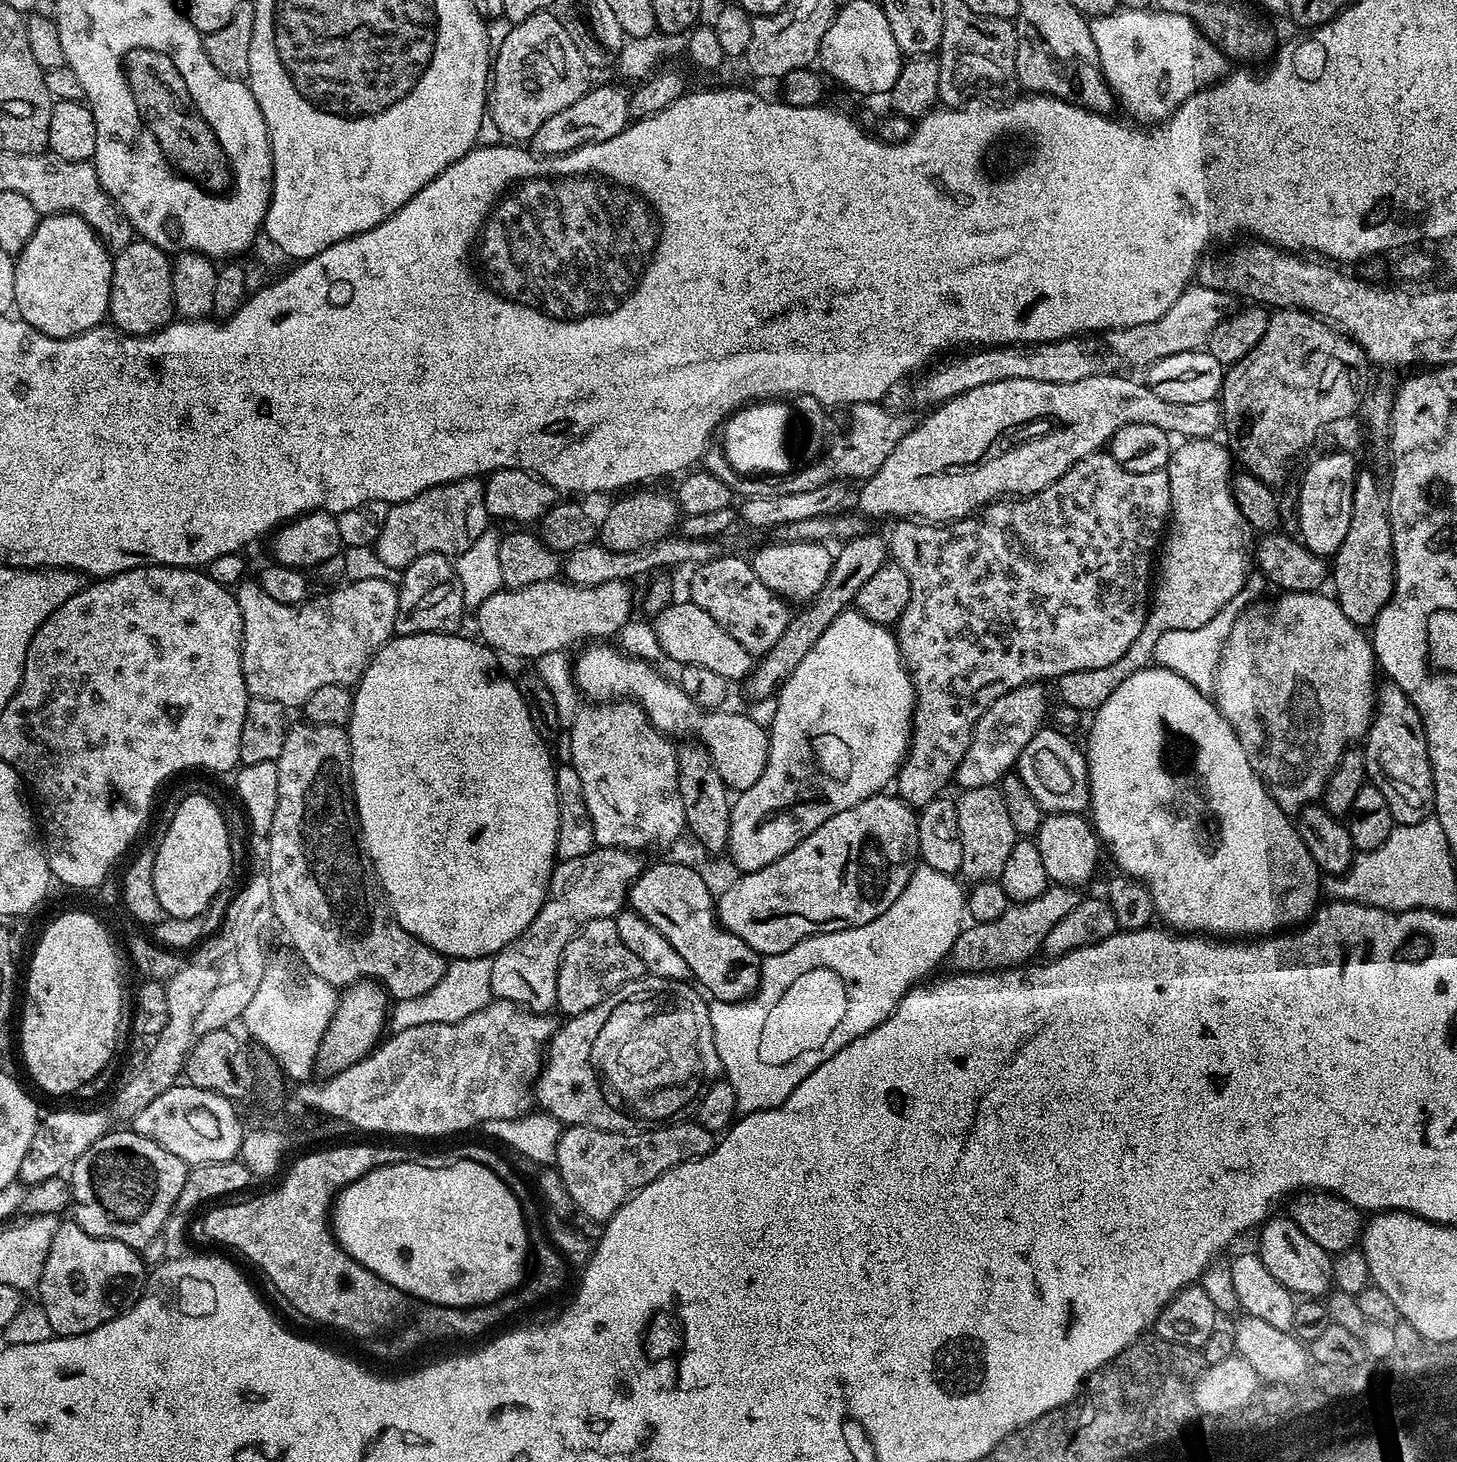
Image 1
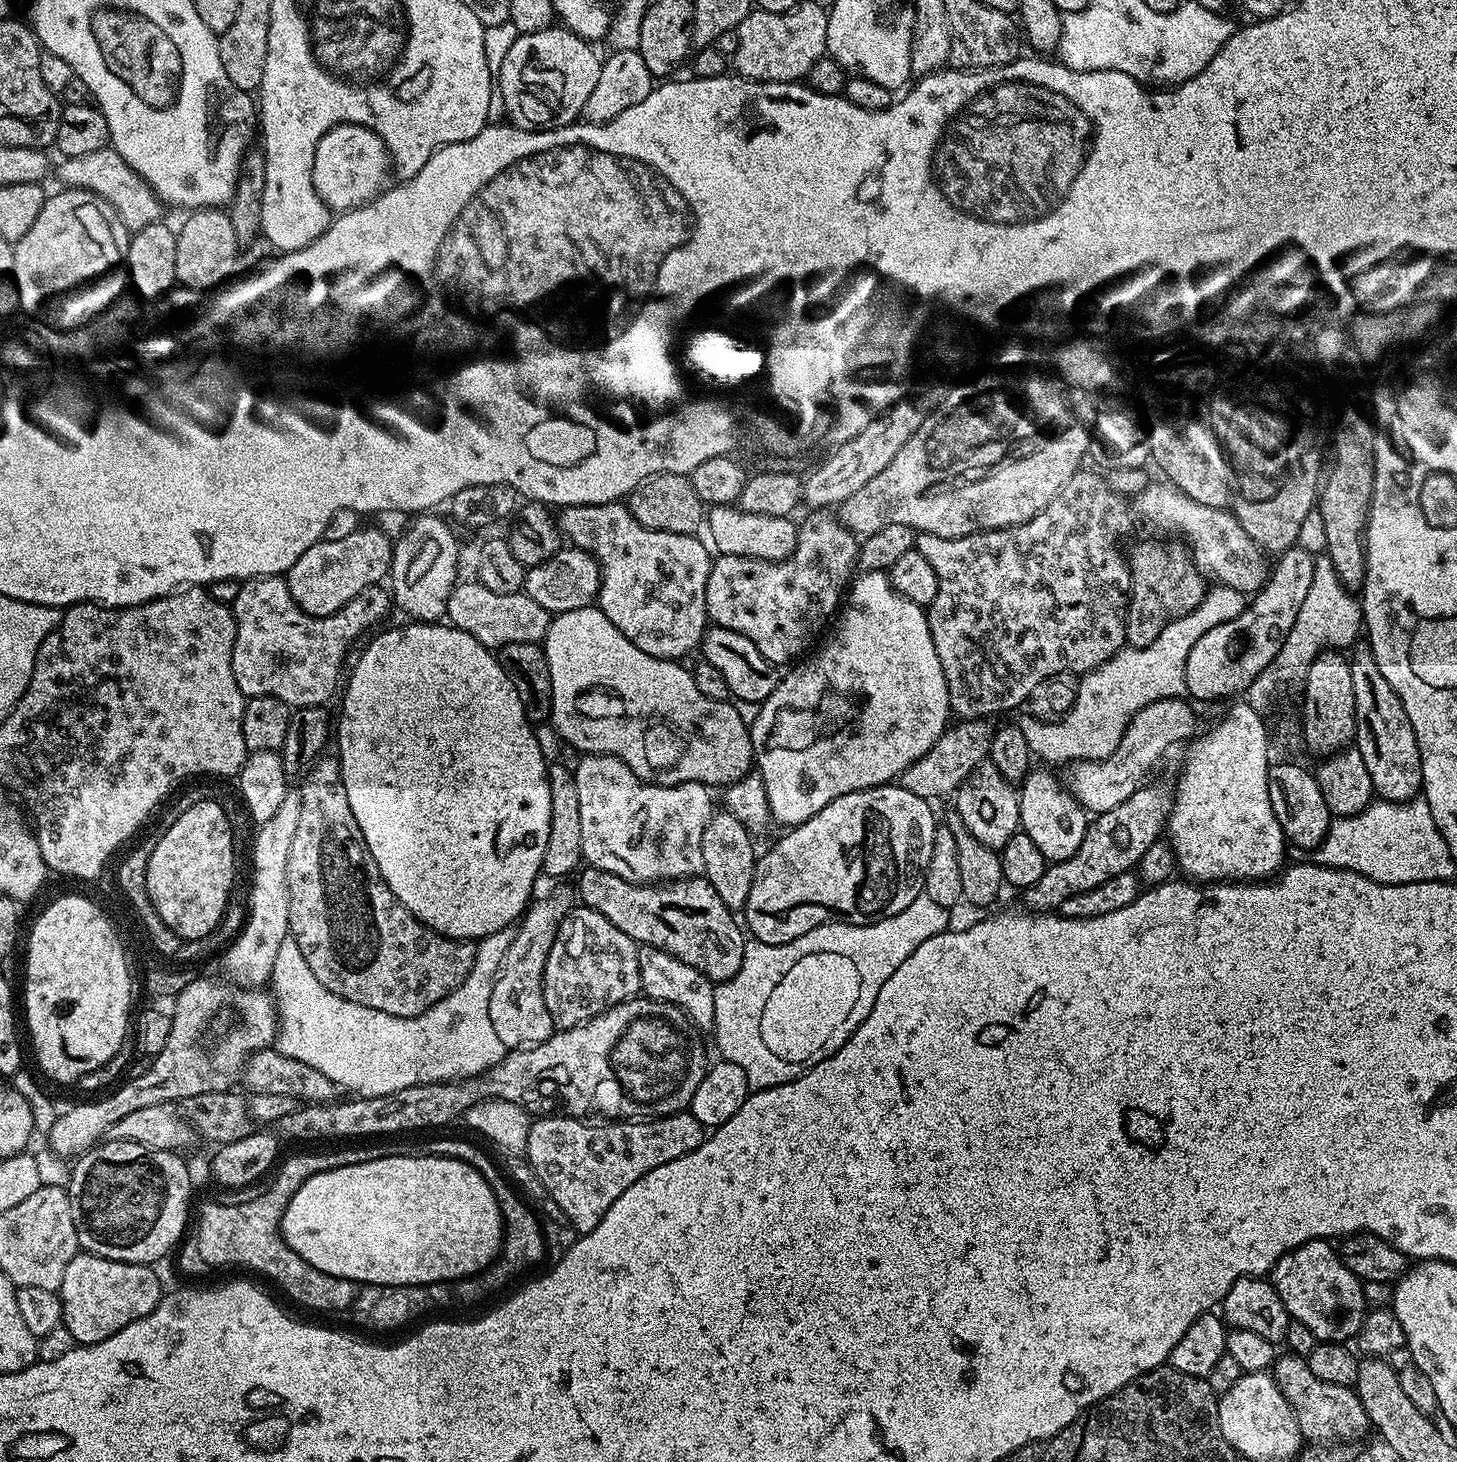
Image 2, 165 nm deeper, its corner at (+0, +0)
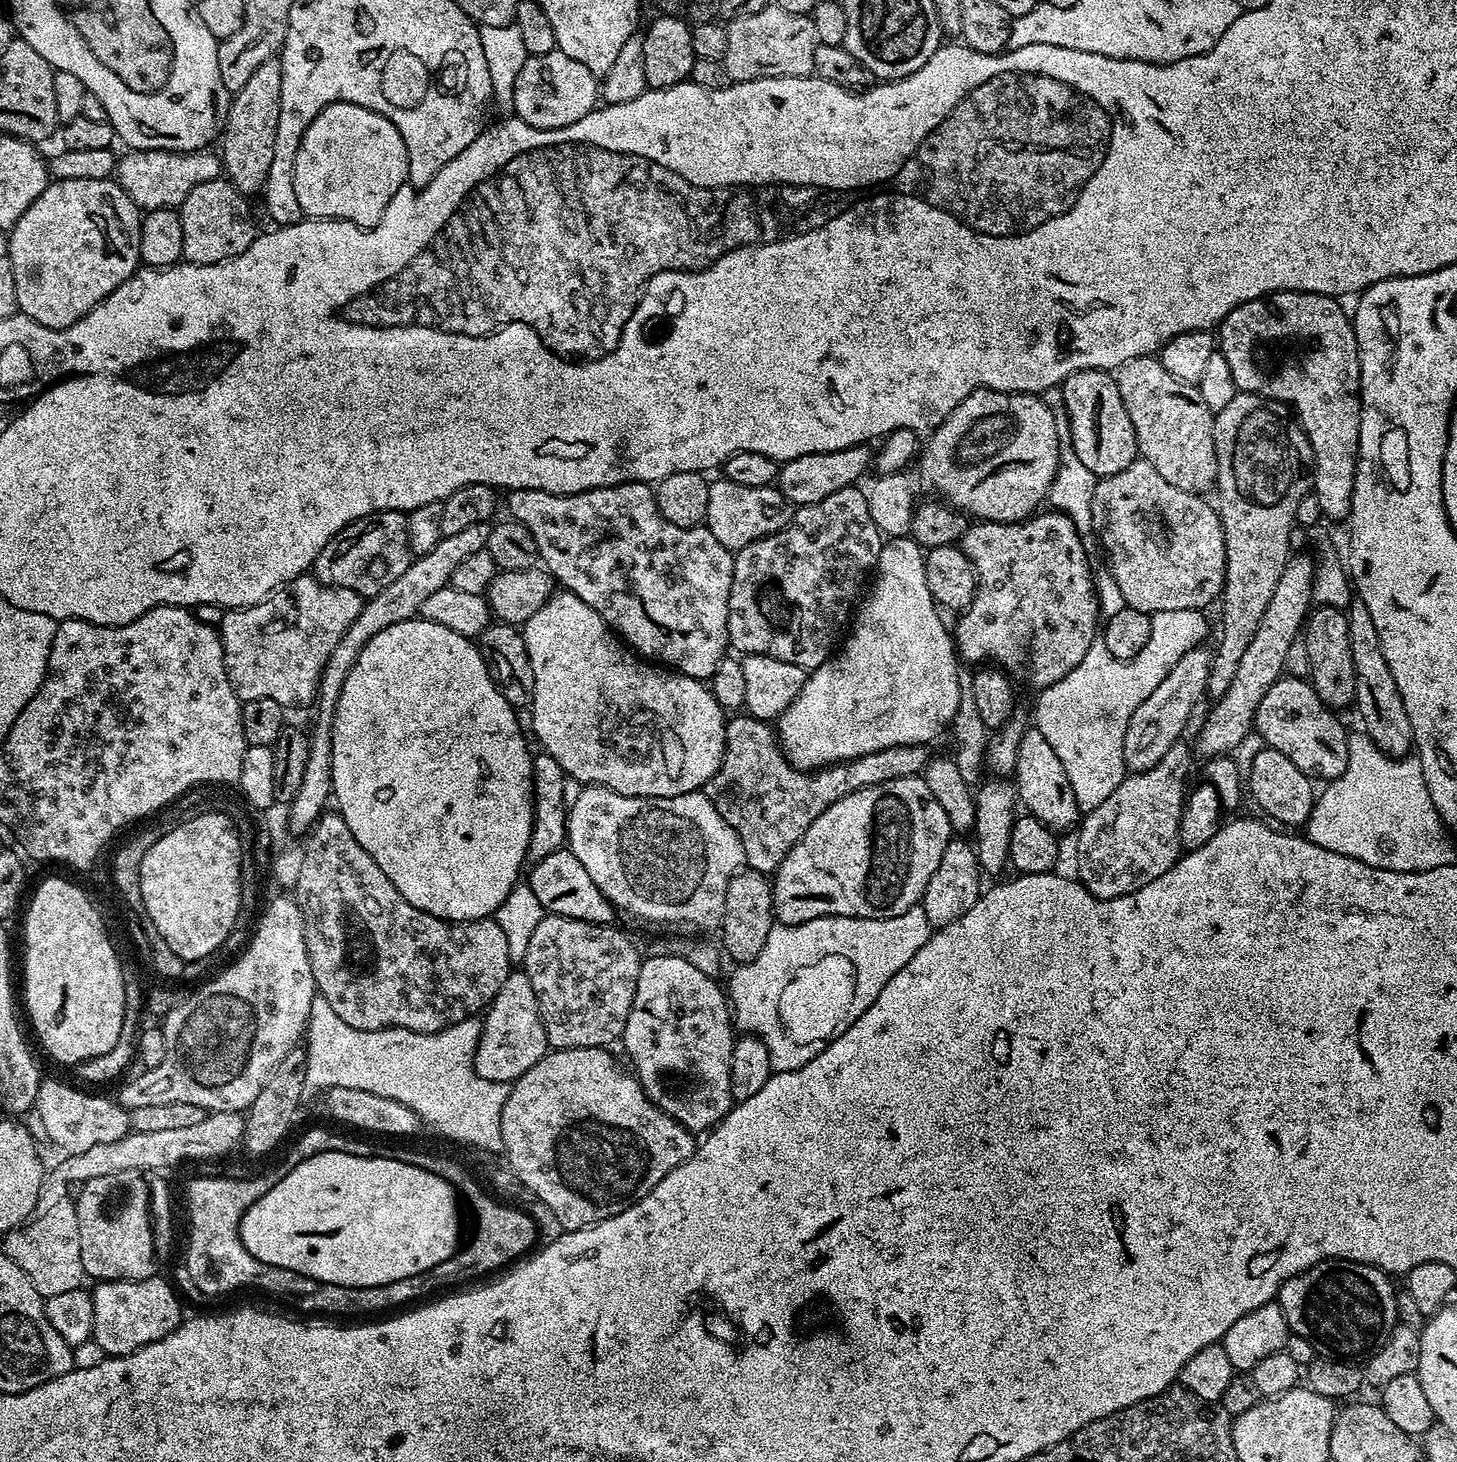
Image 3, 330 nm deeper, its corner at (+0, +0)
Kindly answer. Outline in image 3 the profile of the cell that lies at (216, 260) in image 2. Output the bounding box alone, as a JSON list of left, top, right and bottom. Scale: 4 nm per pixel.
[178,178,258,264]

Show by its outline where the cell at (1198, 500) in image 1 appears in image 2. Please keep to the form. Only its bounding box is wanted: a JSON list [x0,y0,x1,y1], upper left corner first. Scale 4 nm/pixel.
[1126,544,1205,648]

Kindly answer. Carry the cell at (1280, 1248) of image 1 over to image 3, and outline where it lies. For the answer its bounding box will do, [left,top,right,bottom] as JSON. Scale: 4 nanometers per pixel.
[1278,1260,1398,1362]

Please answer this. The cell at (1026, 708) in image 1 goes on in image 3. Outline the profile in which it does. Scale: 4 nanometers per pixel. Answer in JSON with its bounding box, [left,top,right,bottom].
[706,714,930,874]

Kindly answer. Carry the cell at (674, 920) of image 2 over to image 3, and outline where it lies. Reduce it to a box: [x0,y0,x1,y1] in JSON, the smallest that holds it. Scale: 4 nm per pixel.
[526,847,618,924]

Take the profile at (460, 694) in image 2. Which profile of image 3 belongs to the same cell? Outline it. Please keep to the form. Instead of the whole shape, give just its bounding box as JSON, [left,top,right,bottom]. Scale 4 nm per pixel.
[332,618,534,922]

